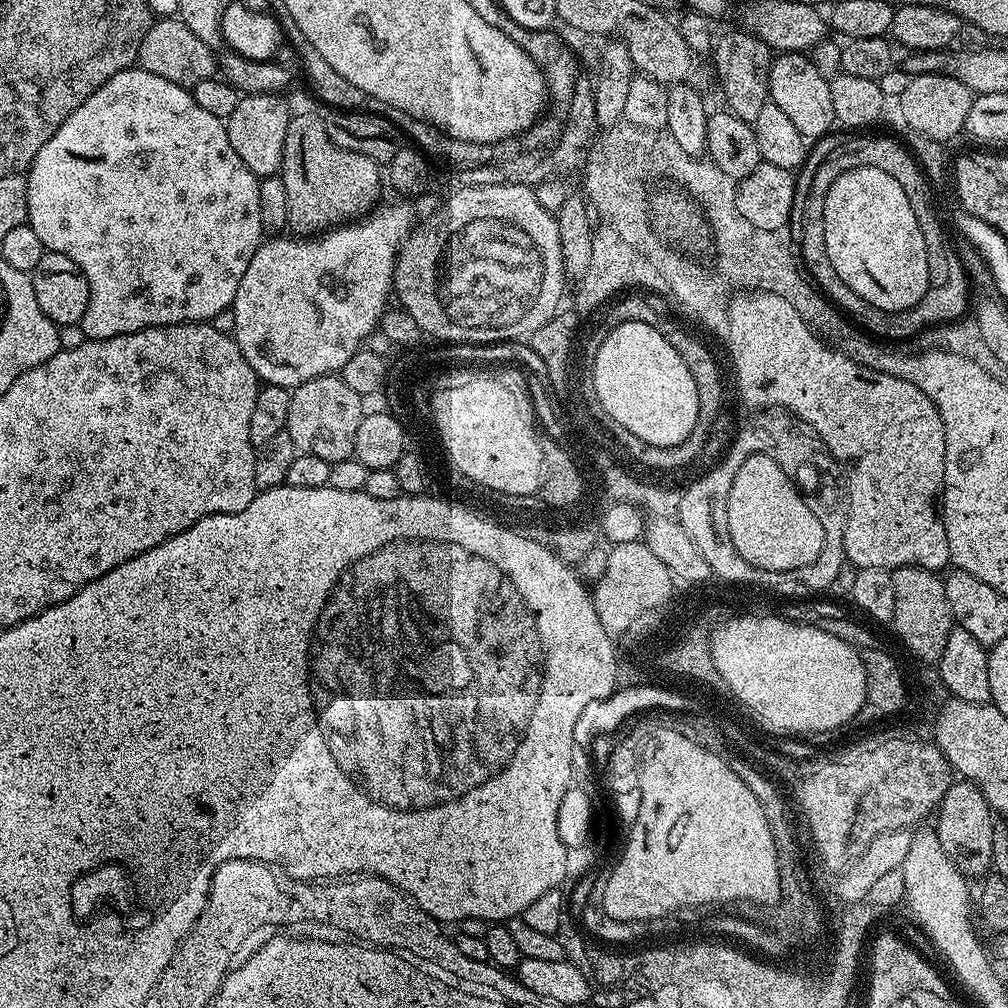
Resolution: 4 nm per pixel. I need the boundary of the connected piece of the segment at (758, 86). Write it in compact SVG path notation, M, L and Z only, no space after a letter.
M747 30L728 32L717 39L714 44L716 56L716 74L720 78L720 86L724 90L724 100L727 111L733 112L747 124L752 124L754 118L762 111L762 106L770 102L768 94L768 79L772 69L774 53L757 36Z

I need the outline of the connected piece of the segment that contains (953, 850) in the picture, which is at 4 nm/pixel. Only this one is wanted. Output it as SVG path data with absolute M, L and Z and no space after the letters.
M953 782L935 813L934 827L942 842L942 850L946 850L954 866L966 878L983 877L993 867L991 839L994 838L995 827L992 819L992 807L986 802L982 790L967 782Z

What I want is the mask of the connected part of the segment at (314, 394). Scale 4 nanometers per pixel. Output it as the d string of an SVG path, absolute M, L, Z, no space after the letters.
M336 374L310 378L291 389L290 418L286 431L294 442L297 453L314 454L337 464L353 459L358 438L358 426L366 415L365 401Z

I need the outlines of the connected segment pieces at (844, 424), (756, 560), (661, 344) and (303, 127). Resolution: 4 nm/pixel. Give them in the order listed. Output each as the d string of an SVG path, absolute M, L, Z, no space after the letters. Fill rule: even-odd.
M752 296L752 300L740 300L736 308L732 308L732 345L736 356L736 368L740 368L740 380L744 380L744 392L748 392L748 401L756 404L783 404L794 410L794 414L804 415L809 423L809 429L819 436L821 442L830 450L830 454L840 465L845 477L848 490L848 521L844 531L844 554L849 565L856 564L857 569L862 568L904 568L908 564L913 564L919 568L931 568L940 570L945 563L949 563L948 539L946 538L946 526L941 509L938 507L938 497L941 495L944 486L944 463L946 462L946 434L942 426L942 418L918 390L910 382L902 378L894 378L890 374L882 374L879 369L864 368L860 364L854 363L849 358L834 351L820 338L806 321L800 317L799 307L795 303L785 304L784 300L779 300L776 296ZM757 376L770 378L758 381Z
M756 452L747 456L742 466L738 466L738 474L734 474L734 482L728 495L726 522L730 538L734 542L734 550L755 568L770 570L773 574L791 574L802 566L810 566L810 562L814 562L814 558L822 554L824 531L822 522L816 516L815 507L805 499L796 483L786 474L786 470L782 470L782 466L778 466L778 462L774 462L774 458L766 454Z
M626 321L609 331L596 351L593 372L594 388L599 390L602 406L607 406L613 418L622 426L626 426L626 430L630 430L630 433L636 434L644 443L664 448L678 447L694 430L695 423L700 420L696 377L690 374L686 362L682 362L678 351L670 346L667 335L660 333L656 328L642 322Z
M300 112L297 116L295 113L289 119L282 175L288 203L288 228L296 231L293 233L300 238L363 218L381 199L381 165L366 158L366 154L354 154L354 150L342 150L342 146L330 142L324 116L315 116L312 112Z

